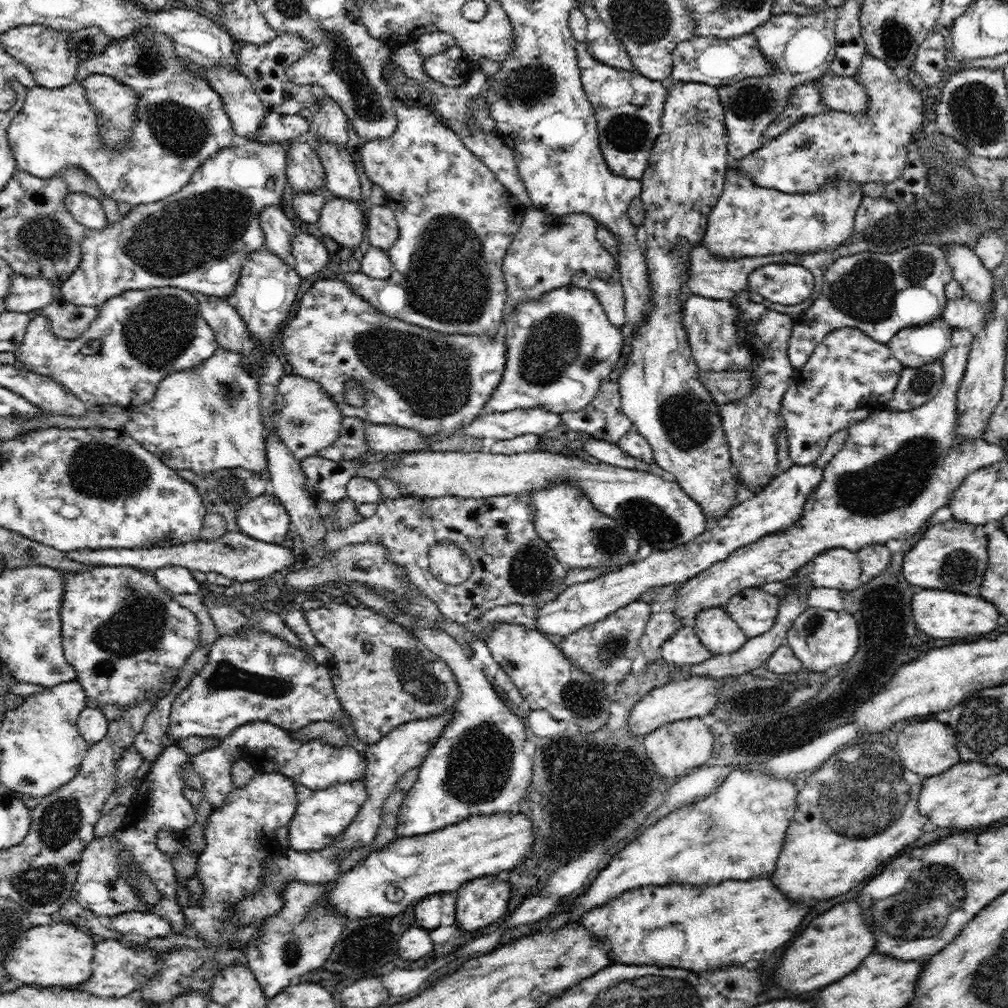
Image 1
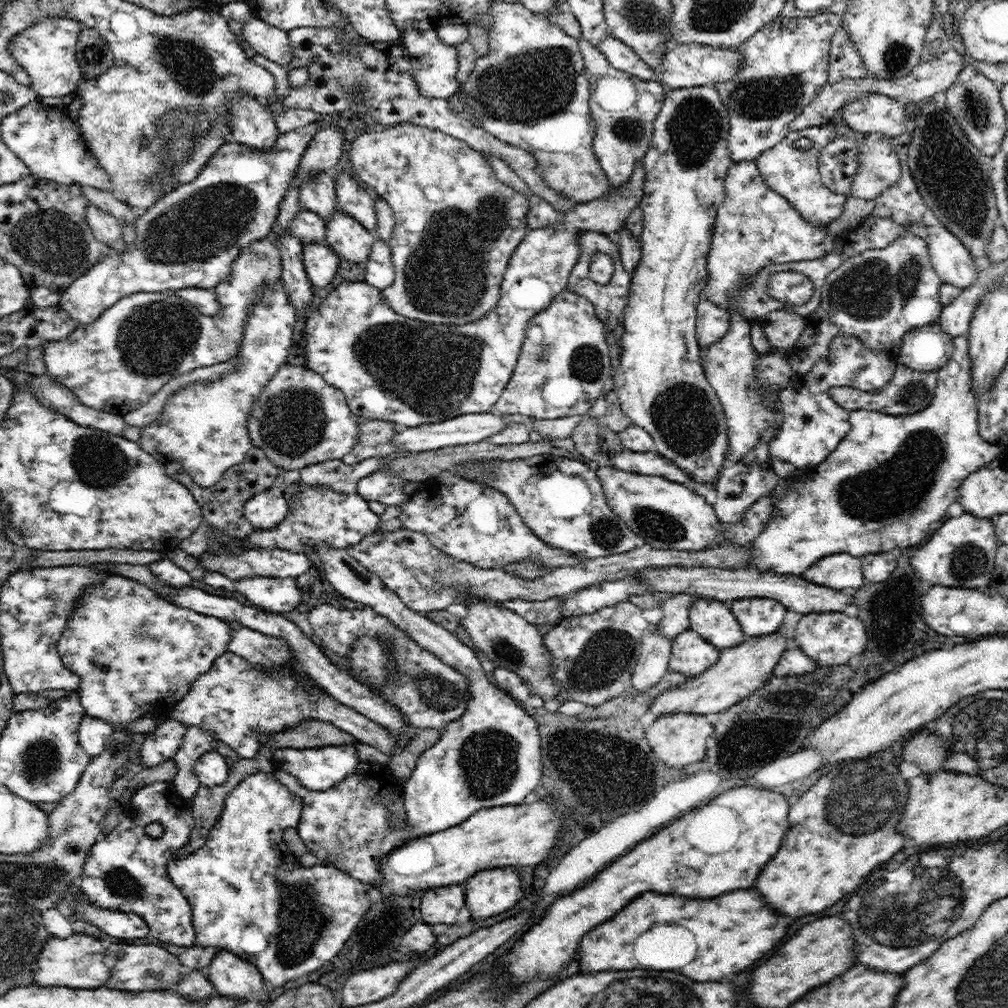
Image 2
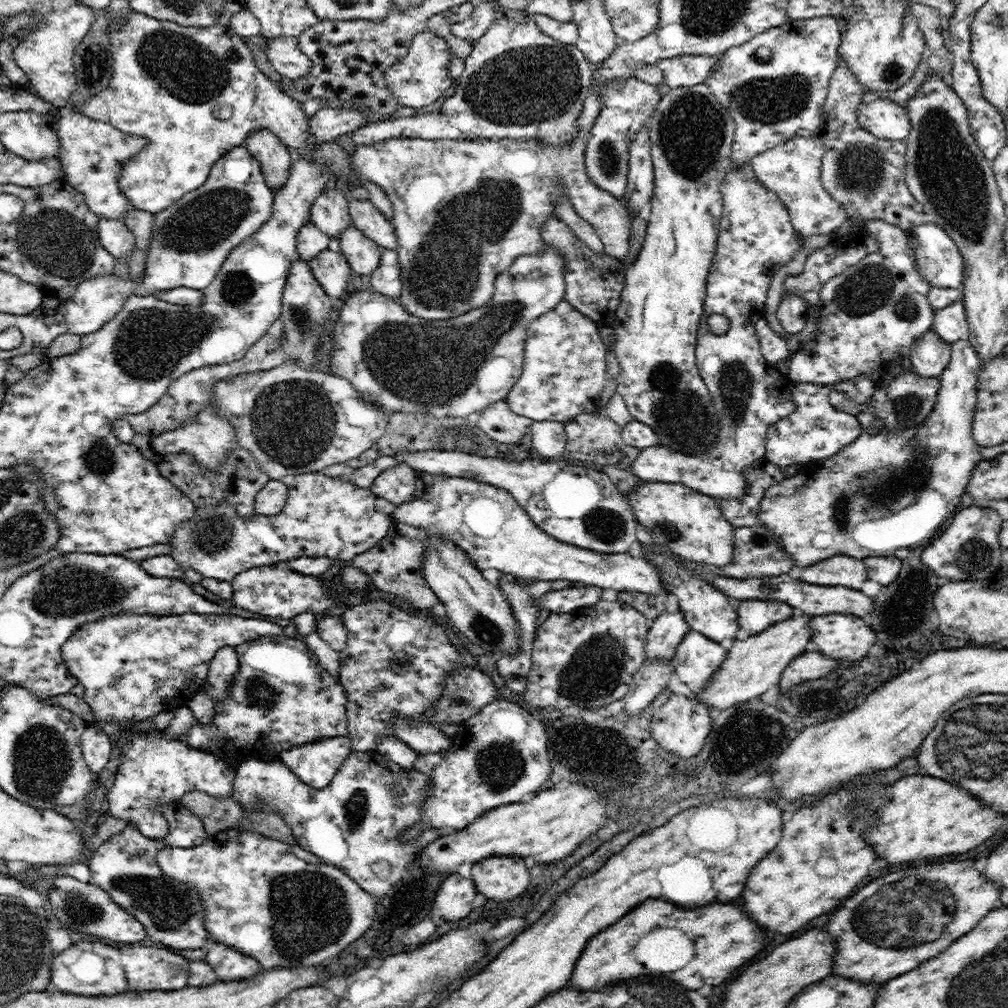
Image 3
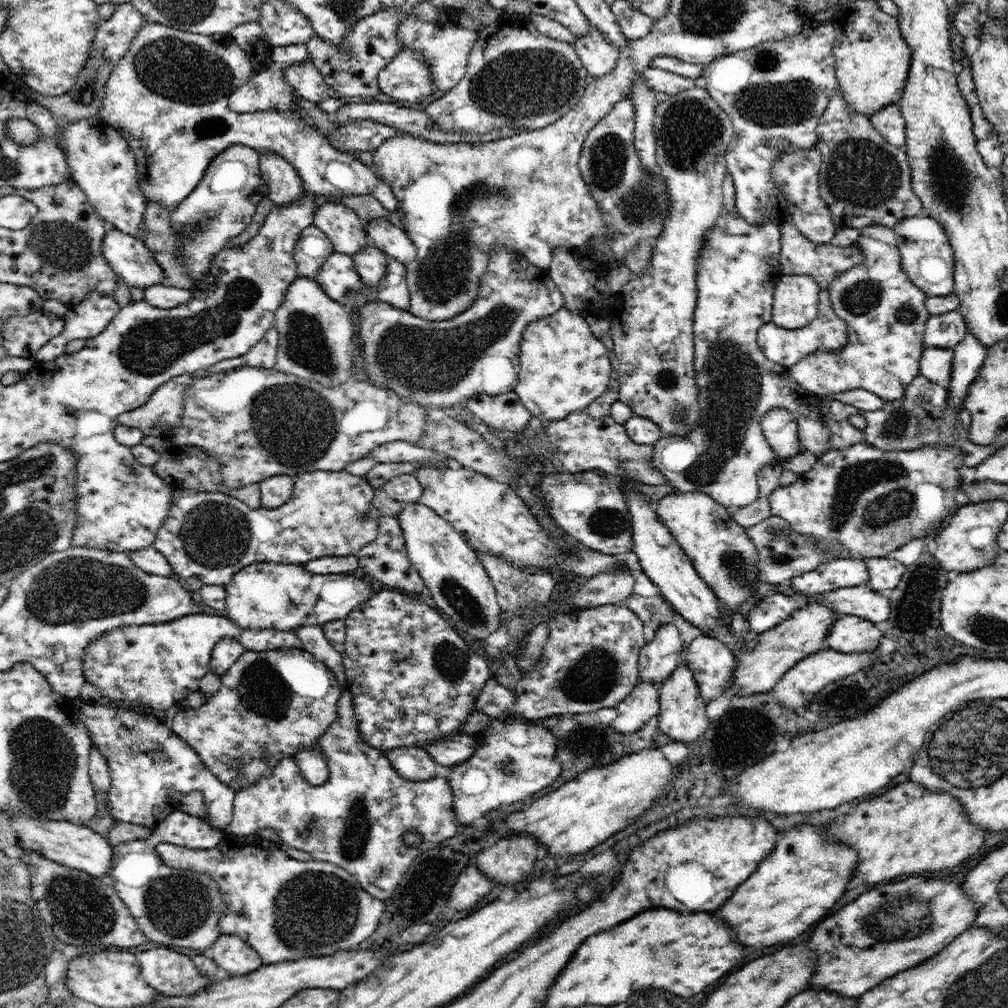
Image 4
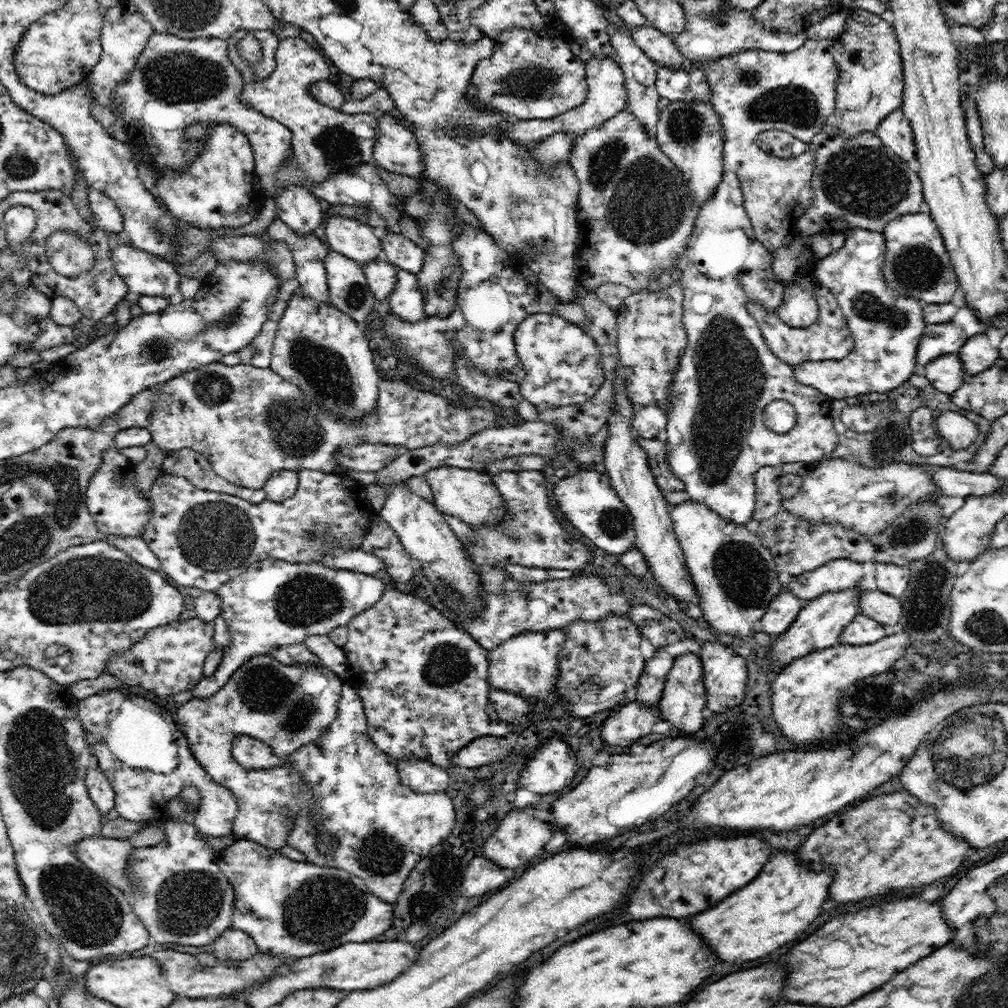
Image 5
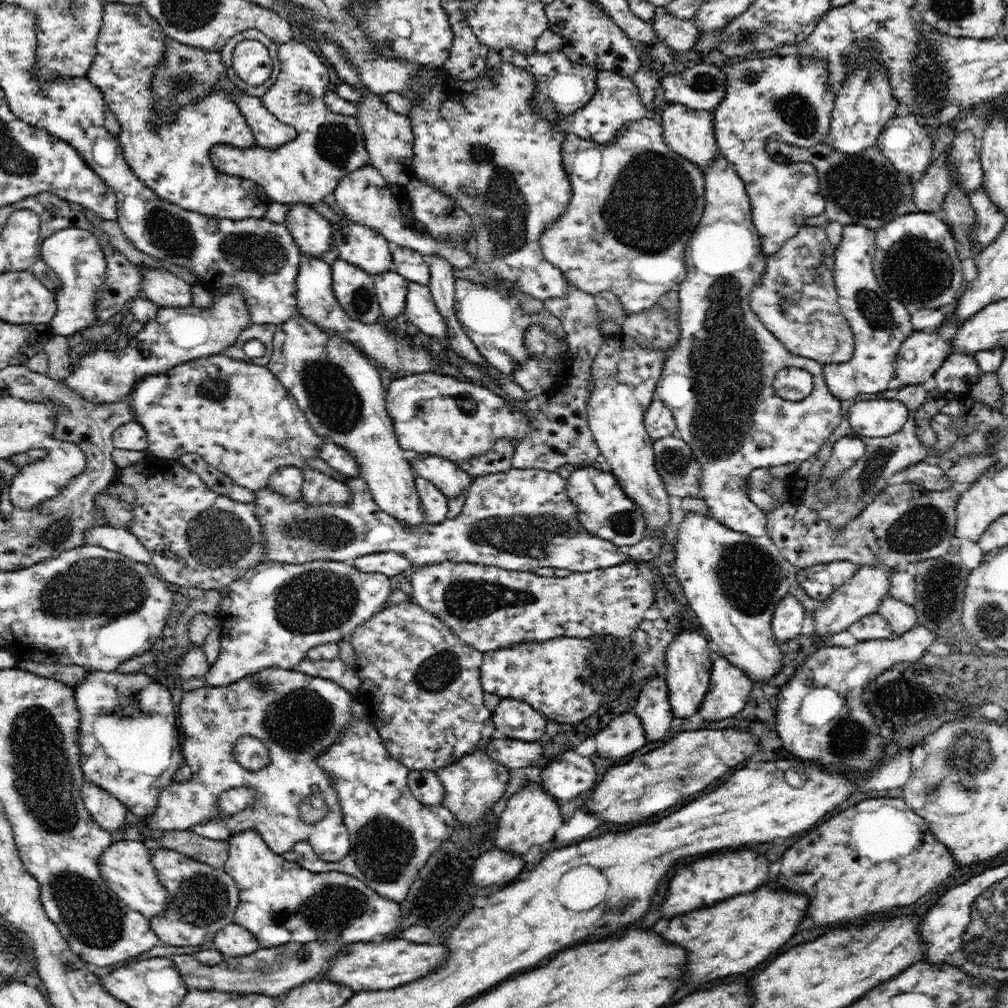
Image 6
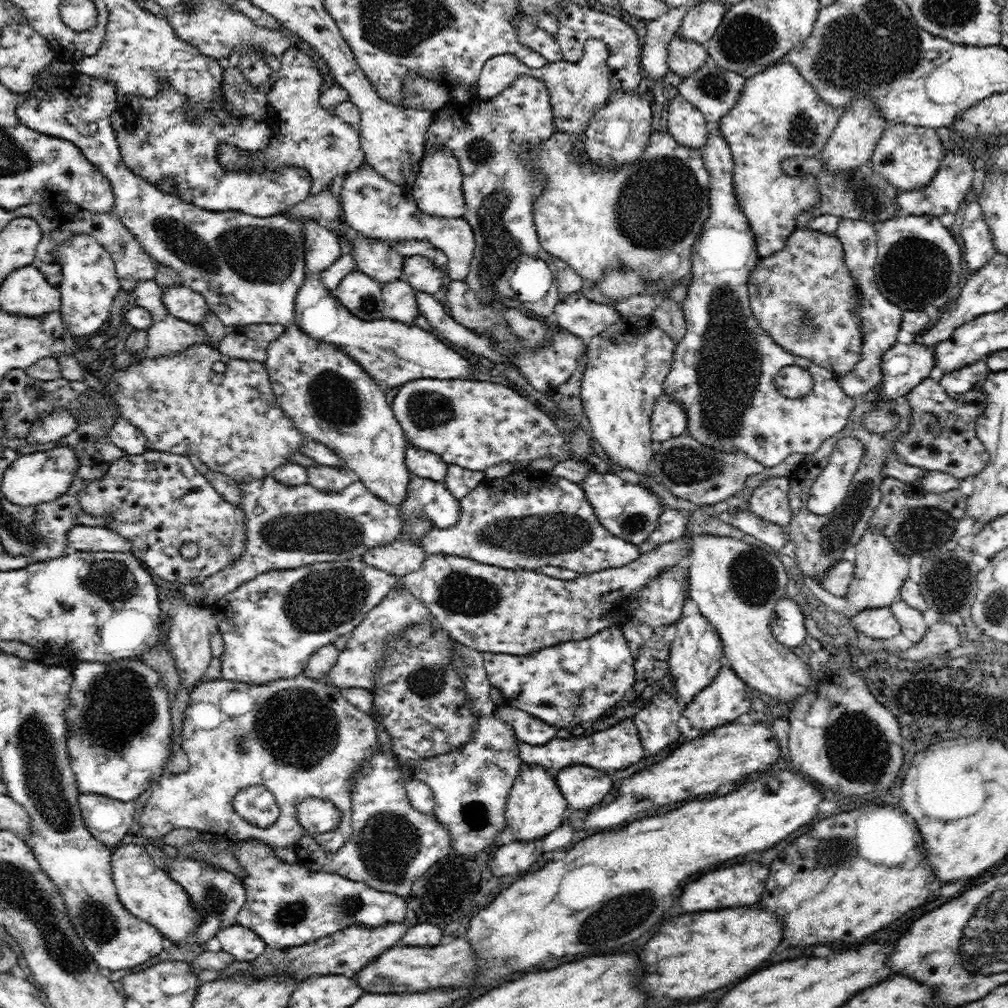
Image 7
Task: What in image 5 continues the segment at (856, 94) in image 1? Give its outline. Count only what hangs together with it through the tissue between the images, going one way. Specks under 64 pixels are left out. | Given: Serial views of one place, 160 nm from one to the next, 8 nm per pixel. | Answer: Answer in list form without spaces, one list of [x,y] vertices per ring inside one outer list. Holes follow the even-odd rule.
[[[901,109],[894,110],[884,121],[878,126],[877,135],[880,141],[892,153],[896,153],[902,161],[907,162],[912,170],[918,172],[920,163],[917,160],[917,149],[914,141],[914,133],[910,127],[908,118]]]

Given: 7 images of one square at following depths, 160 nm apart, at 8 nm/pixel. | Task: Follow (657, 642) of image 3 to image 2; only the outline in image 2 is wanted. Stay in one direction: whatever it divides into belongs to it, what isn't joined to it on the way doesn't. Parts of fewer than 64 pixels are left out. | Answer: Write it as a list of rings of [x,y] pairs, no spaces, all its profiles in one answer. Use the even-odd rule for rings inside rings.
[[[672,594],[668,597],[661,604],[663,616],[656,626],[660,635],[674,641],[678,634],[691,629],[688,615],[692,602],[698,597],[696,594]]]

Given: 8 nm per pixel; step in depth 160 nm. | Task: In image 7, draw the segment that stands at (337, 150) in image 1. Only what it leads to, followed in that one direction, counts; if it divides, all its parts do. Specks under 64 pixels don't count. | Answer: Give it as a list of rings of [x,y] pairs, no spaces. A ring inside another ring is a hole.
[[[416,255],[404,257],[404,279],[412,288],[420,292],[437,296],[442,285],[450,281],[446,274],[446,265],[440,267],[432,259]]]

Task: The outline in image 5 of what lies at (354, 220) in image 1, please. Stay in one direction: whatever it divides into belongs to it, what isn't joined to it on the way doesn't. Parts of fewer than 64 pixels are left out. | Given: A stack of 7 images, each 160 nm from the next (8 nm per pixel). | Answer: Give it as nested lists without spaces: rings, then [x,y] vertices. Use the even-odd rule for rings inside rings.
[[[376,258],[364,265],[363,271],[367,283],[376,300],[386,300],[392,294],[396,280],[398,280],[396,270],[397,267],[389,262],[384,262],[381,258]]]

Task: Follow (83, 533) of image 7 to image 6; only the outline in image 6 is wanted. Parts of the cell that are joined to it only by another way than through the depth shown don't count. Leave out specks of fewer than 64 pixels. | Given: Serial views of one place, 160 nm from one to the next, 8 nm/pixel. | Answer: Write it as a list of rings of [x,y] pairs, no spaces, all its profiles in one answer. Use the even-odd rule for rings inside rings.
[[[96,524],[86,531],[85,544],[102,546],[108,550],[119,552],[135,562],[143,564],[152,562],[152,555],[148,549],[135,534],[124,527]]]

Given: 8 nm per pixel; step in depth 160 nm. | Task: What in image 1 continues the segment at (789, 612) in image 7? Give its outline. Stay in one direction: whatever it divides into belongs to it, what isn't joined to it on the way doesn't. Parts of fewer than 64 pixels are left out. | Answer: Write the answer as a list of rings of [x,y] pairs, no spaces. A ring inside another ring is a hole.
[[[753,587],[731,596],[724,607],[744,634],[752,638],[768,632],[775,626],[778,602],[777,595]]]

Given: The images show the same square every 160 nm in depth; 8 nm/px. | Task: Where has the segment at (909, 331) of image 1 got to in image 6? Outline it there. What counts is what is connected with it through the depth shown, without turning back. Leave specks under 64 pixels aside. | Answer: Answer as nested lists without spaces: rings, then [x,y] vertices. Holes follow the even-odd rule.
[[[952,353],[942,366],[936,370],[934,378],[940,390],[950,393],[968,393],[970,386],[978,382],[982,370],[972,355]]]

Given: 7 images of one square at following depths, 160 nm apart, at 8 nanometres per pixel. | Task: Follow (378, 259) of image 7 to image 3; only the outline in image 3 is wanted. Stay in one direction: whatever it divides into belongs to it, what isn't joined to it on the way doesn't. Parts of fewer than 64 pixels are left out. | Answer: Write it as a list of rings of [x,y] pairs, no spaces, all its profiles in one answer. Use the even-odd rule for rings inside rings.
[[[322,190],[310,209],[312,223],[331,238],[338,239],[344,230],[353,226],[348,201],[342,191]]]

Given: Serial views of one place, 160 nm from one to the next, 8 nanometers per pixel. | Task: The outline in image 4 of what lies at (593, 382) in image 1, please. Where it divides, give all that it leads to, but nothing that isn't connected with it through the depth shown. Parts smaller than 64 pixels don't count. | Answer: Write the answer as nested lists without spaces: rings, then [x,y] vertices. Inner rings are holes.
[[[562,307],[527,324],[521,338],[519,383],[513,388],[531,416],[546,421],[585,410],[609,385],[611,361],[606,345],[590,331],[588,317]]]

